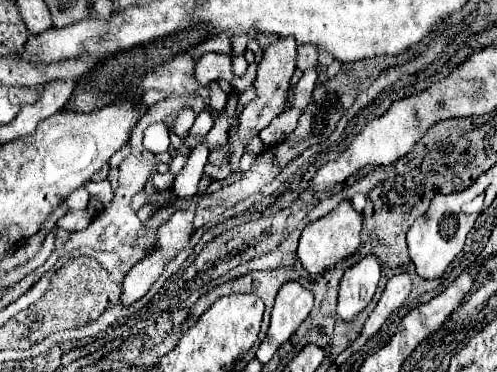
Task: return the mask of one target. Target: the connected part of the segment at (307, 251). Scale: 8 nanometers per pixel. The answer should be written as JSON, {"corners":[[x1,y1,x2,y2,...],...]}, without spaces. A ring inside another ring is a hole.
{"corners":[[341,201,331,213,323,215,321,219,309,223,299,239,299,261,301,265,309,271,311,277,319,277,323,271,327,271,329,267,333,267,337,261,349,257,353,251,357,251,361,239,361,213,357,213,351,205,351,201]]}

